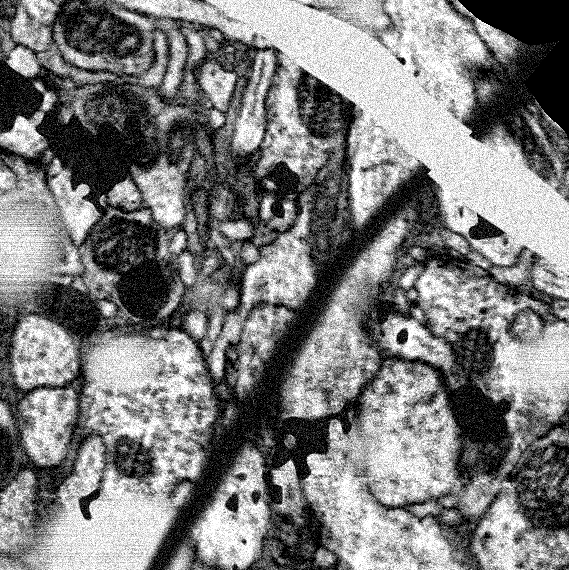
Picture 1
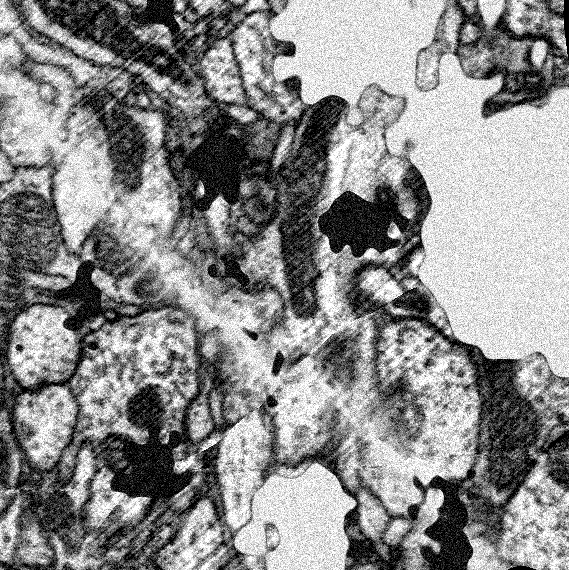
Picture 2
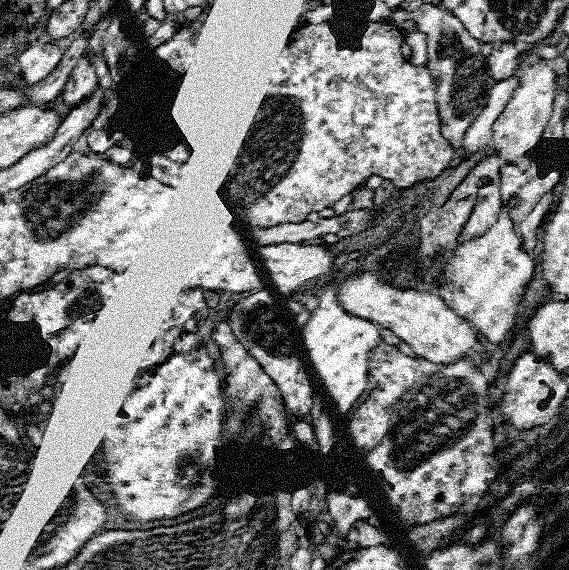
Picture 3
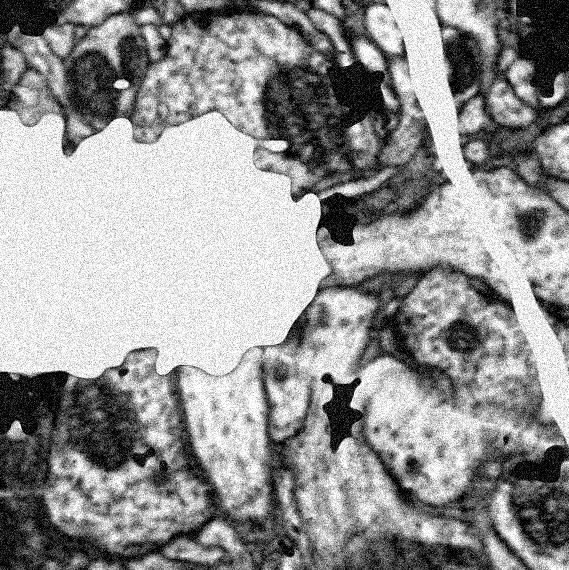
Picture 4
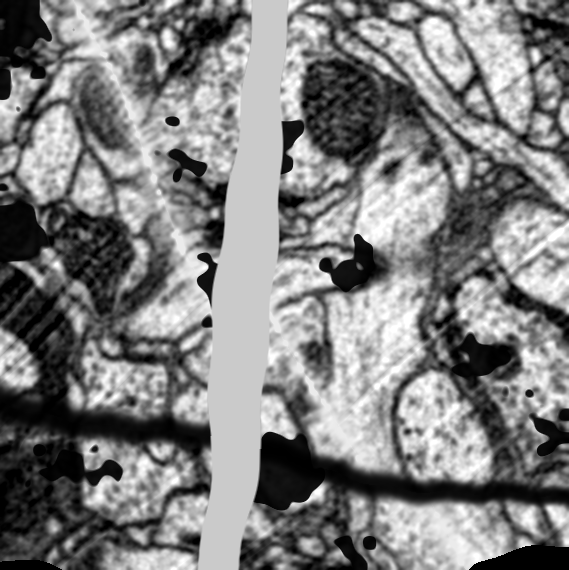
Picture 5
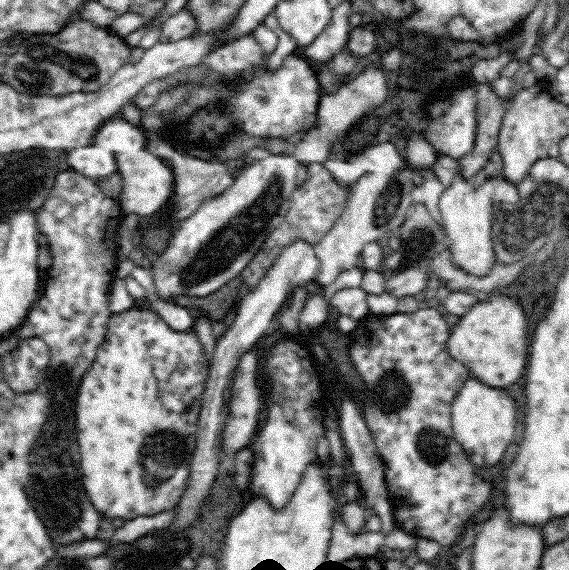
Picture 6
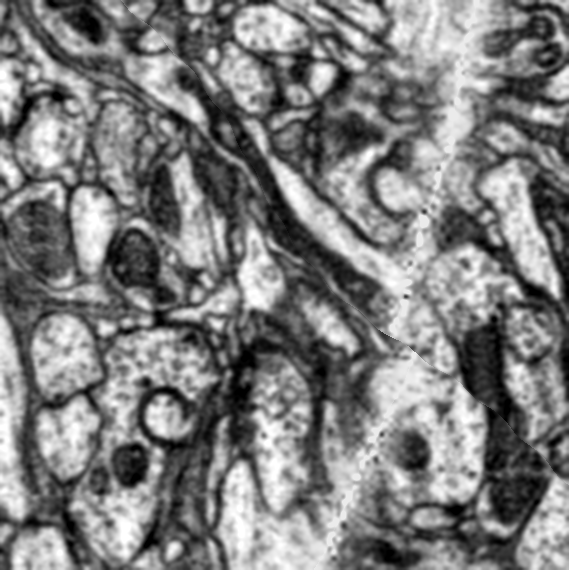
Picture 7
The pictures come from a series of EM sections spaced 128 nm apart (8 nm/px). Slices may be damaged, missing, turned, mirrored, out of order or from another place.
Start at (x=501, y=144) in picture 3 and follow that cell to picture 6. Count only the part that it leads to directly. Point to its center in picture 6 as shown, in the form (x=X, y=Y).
(x=465, y=207)

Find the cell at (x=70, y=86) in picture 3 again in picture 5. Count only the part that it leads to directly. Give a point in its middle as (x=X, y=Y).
(x=543, y=134)

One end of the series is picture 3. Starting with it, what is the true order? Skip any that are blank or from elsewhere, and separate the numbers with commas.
3, 4, 5, 1, 2, 7, 6

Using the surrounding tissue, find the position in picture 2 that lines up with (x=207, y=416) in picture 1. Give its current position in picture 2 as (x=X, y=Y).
(x=186, y=391)

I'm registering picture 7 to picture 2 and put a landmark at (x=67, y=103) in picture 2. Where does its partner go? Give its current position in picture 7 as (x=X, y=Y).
(x=94, y=122)

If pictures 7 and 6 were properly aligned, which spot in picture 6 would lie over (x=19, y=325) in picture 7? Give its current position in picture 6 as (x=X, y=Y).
(x=542, y=301)

